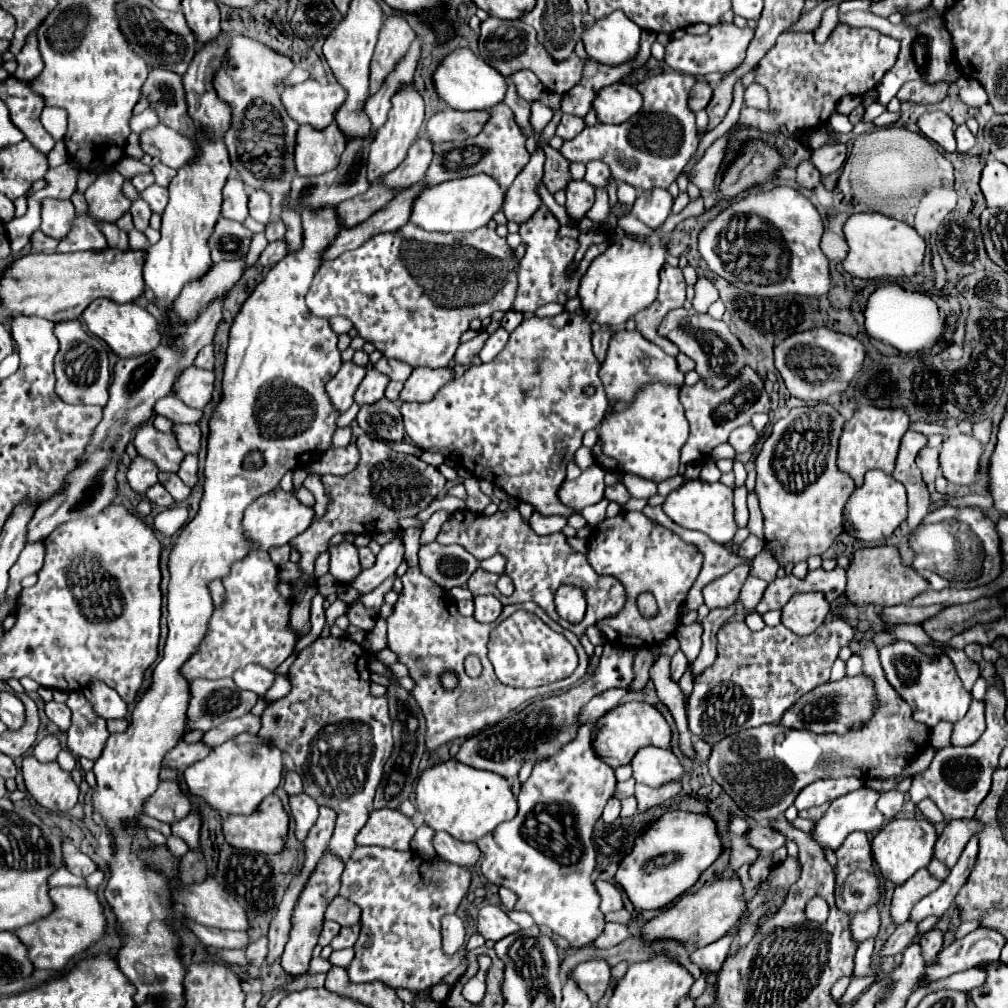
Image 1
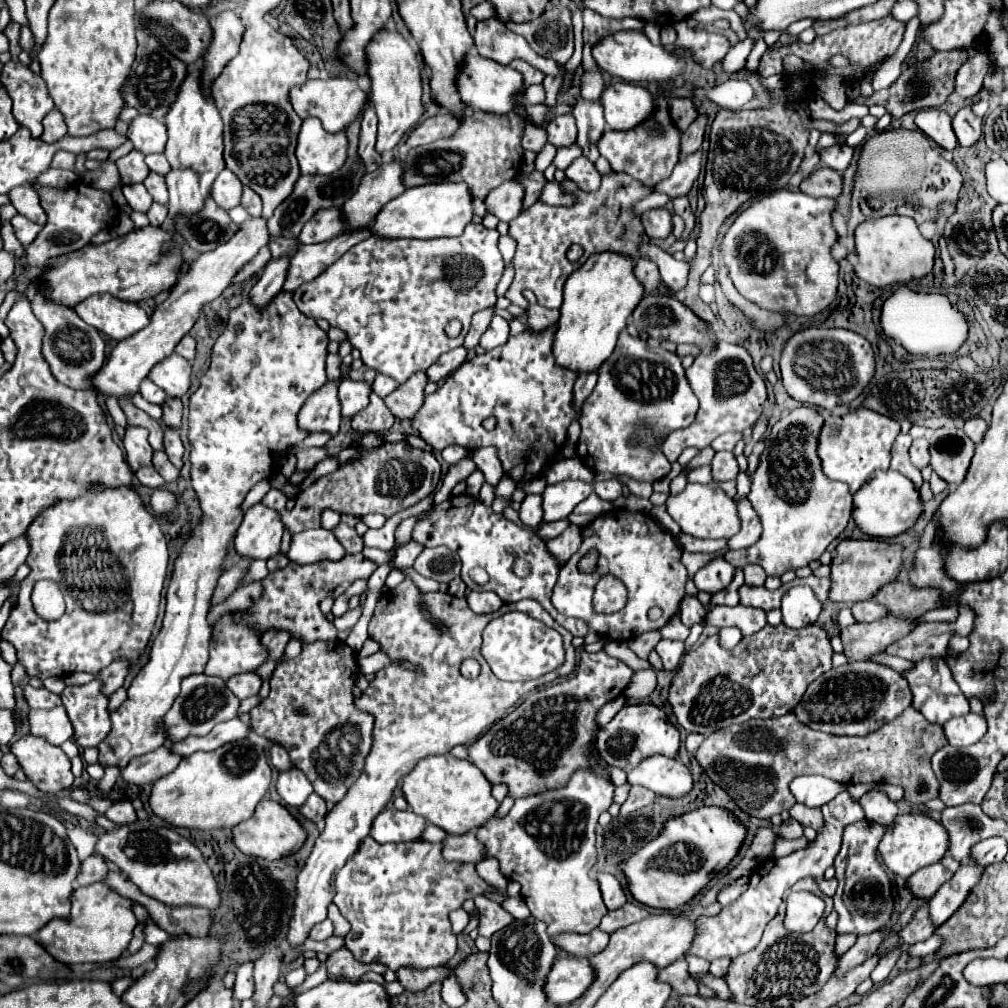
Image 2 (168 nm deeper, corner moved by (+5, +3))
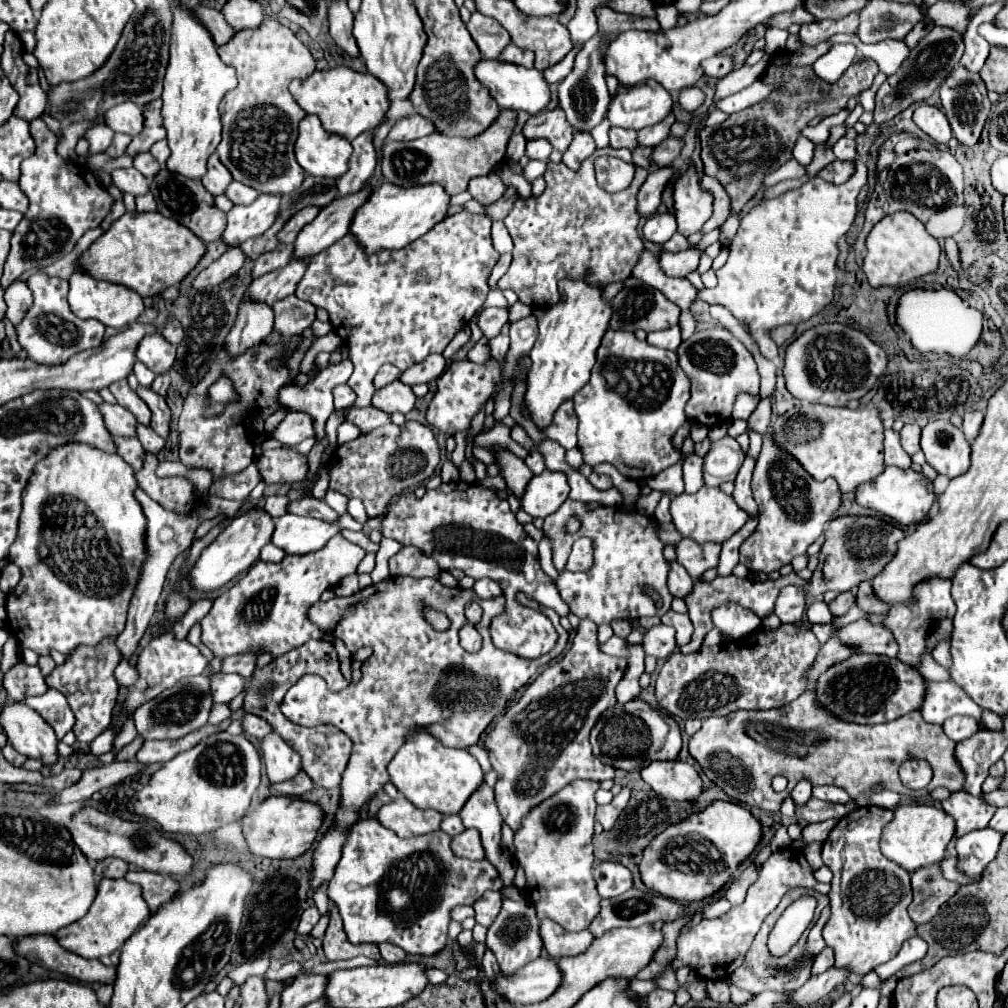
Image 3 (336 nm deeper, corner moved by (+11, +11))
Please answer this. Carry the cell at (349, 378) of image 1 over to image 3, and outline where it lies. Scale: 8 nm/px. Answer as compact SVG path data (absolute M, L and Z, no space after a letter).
M289 411L271 437L285 445L295 445L295 443L301 443L303 439L315 437L313 417L303 411Z

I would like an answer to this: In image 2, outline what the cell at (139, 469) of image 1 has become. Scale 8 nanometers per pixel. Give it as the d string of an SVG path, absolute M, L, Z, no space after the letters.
M127 425L123 435L123 447L127 451L127 461L133 467L133 471L137 471L143 465L151 465L153 449L147 441L147 429Z

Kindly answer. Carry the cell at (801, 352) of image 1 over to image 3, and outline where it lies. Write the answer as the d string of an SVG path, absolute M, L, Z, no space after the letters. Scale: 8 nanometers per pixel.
M821 323L803 331L785 349L785 385L787 391L801 401L845 407L849 401L861 399L887 367L885 351L865 333L841 323Z

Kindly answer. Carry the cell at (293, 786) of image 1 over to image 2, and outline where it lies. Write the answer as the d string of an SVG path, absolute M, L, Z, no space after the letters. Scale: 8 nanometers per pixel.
M273 743L271 749L269 749L269 755L271 755L271 763L277 771L287 771L291 767L291 759L287 755L287 751L279 745L279 743Z

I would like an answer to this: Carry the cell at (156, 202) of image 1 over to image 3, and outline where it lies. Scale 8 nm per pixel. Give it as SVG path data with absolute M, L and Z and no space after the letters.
M141 153L141 155L137 155L137 157L133 159L133 167L135 167L137 171L141 171L147 179L153 179L153 177L157 175L157 171L161 169L161 165L159 165L149 153Z

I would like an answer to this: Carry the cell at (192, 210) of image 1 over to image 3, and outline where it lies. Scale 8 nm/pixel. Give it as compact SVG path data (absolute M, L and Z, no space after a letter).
M173 7L171 59L161 95L161 115L171 149L171 155L165 161L167 171L189 179L199 179L201 175L205 175L207 159L221 143L219 103L223 95L235 85L237 77L233 73L233 67L221 63L209 31L205 31L205 27L191 15L189 7Z

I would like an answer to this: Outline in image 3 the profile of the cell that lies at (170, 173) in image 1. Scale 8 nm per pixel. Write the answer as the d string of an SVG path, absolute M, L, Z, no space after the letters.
M163 139L163 141L157 141L157 143L149 149L149 153L155 157L155 161L157 161L157 163L161 163L161 165L163 165L163 163L165 163L165 159L169 157L167 141L165 141L165 139Z

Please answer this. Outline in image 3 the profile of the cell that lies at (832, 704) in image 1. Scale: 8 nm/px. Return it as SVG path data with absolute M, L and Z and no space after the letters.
M853 653L849 659L831 665L819 675L815 685L815 703L835 719L857 725L877 725L919 709L923 693L925 679L897 657L891 659L885 655Z

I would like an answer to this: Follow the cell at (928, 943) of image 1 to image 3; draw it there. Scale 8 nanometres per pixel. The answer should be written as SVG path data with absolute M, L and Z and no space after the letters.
M985 827L957 839L957 869L969 879L977 879L995 859L1001 837L1001 833Z

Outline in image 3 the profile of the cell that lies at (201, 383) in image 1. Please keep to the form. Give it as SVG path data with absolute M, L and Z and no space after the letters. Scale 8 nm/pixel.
M159 333L147 335L137 347L137 359L145 363L155 375L167 373L175 363L175 347L167 343Z

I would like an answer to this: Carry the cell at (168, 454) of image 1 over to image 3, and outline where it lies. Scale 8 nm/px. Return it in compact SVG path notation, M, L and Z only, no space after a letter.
M127 381L109 385L109 391L115 395L115 399L117 399L117 403L119 403L121 407L129 409L129 411L137 417L139 423L143 423L143 425L149 425L149 423L151 423L151 411L149 411L149 407L137 397L137 393L133 393L133 391L129 389Z

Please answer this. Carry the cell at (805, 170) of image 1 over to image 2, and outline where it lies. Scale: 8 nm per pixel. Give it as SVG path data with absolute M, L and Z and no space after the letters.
M819 167L811 177L801 181L801 191L811 197L839 197L843 191L843 175L829 167Z

